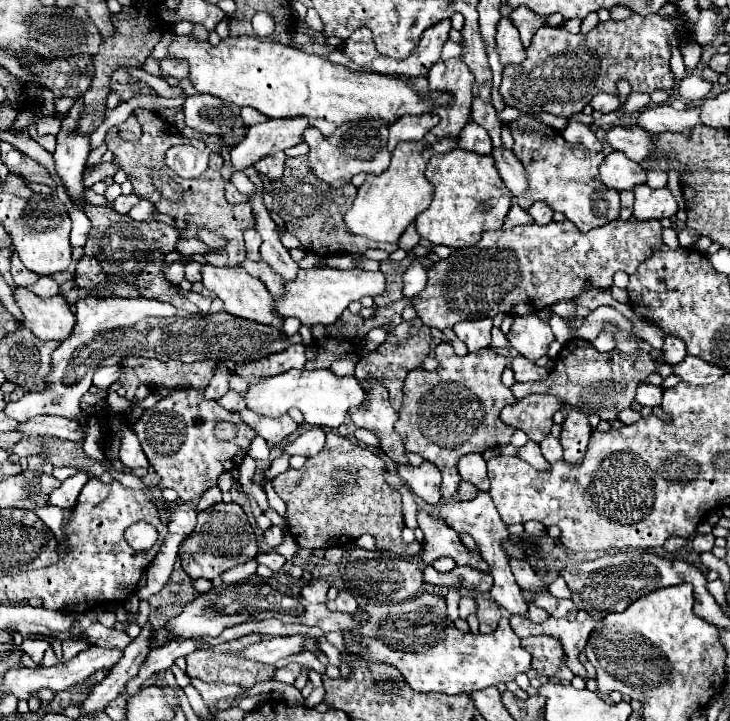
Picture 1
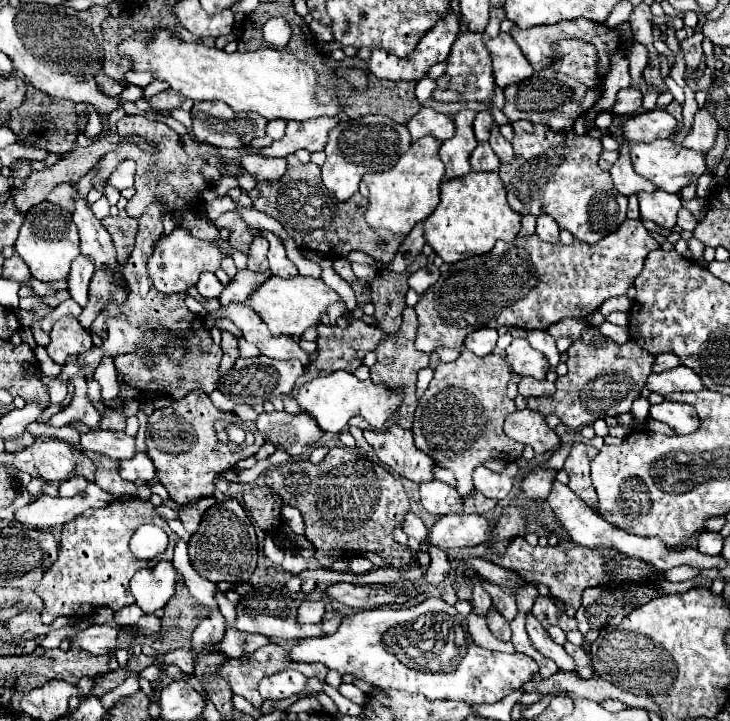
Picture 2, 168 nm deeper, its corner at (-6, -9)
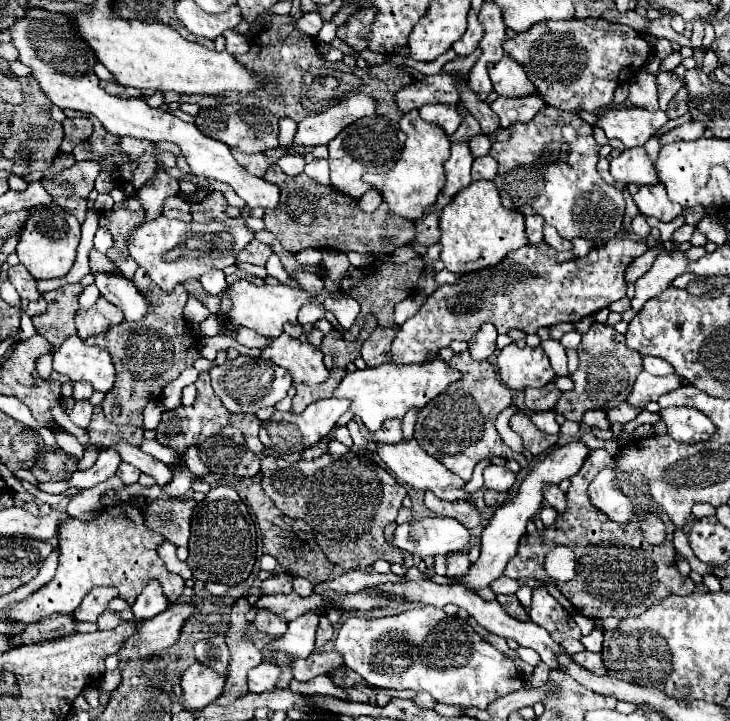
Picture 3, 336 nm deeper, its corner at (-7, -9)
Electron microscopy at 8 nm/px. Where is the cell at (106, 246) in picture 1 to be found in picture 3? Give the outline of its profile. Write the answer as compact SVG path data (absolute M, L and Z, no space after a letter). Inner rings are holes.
M98 298L98 302L90 310L78 310L76 312L76 328L80 338L88 338L92 334L104 332L112 324L118 324L118 320L124 320L122 310L114 308L106 298Z

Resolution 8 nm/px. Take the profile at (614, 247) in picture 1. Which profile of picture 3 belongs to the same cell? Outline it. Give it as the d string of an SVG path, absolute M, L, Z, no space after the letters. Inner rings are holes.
M620 230L616 238L602 246L594 246L584 258L572 258L566 262L556 260L556 250L550 248L546 242L540 244L526 244L514 252L508 252L498 264L490 268L482 268L478 272L466 272L458 276L456 284L440 286L432 296L426 298L424 306L406 320L392 342L392 360L396 364L422 364L428 360L430 354L438 354L438 350L448 348L454 340L470 340L470 334L478 332L484 322L496 326L498 334L508 332L508 328L518 328L528 334L536 334L542 326L554 326L560 322L580 322L586 316L596 314L600 308L610 306L612 302L626 296L626 268L634 262L634 258L642 256L648 250L646 240L632 240L628 230Z

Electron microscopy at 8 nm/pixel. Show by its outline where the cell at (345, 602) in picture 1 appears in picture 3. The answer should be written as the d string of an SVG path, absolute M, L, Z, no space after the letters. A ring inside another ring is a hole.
M322 616L322 618L320 618L318 632L316 632L316 644L322 646L322 644L326 644L328 640L332 640L332 636L334 636L334 626L330 624L330 620L328 620L326 616Z

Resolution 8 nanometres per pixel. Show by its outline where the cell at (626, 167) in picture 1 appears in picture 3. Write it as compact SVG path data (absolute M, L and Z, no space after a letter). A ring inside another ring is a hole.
M630 148L614 156L610 160L610 174L614 176L614 180L624 182L626 186L628 184L652 186L658 180L654 166L644 148Z

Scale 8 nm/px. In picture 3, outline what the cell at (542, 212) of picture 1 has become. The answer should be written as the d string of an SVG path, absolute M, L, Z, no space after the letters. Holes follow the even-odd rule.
M544 224L544 240L554 248L554 250L570 250L572 248L572 244L570 244L570 240L566 240L566 238L562 238L558 232L556 232L556 228L554 226L550 226L550 224Z

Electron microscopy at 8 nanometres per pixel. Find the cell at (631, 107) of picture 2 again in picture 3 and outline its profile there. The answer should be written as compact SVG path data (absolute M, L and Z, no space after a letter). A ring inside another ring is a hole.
M644 68L636 74L636 82L630 84L628 100L636 108L658 110L658 90L656 90L656 76L648 74Z

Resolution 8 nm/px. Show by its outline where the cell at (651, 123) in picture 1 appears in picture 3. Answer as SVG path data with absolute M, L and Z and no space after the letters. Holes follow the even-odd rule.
M614 108L602 114L596 126L604 128L610 140L618 138L626 148L636 148L644 146L646 140L666 122L668 116L662 110L648 112L644 108Z

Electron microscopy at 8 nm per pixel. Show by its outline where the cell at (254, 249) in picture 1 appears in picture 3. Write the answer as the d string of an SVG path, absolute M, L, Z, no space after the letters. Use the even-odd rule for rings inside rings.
M252 240L240 254L238 254L238 262L250 262L250 264L256 264L256 266L264 266L268 262L272 254L272 248L264 242L258 242L258 240Z

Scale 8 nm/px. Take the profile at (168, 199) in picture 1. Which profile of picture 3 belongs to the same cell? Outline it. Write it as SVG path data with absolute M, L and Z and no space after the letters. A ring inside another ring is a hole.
M94 160L76 162L72 168L60 172L54 180L42 180L44 188L52 196L82 196L88 198L94 186L94 178L102 172L102 166Z

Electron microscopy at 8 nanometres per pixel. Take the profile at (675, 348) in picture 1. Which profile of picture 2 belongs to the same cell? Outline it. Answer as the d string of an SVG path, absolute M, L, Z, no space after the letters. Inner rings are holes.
M657 354L655 364L653 364L653 372L665 372L665 370L671 370L675 366L679 366L677 356L673 356L673 354Z

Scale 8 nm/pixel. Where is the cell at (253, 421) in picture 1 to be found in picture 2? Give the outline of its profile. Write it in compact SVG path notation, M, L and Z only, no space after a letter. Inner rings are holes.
M263 412L257 418L257 430L275 448L285 450L291 456L305 454L315 442L325 434L309 412L299 412L297 416L283 412Z

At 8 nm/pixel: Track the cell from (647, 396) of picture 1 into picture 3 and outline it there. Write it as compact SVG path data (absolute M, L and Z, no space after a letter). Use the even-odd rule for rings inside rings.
M664 408L660 410L662 422L668 426L668 434L678 442L708 440L714 432L712 420L696 408Z

